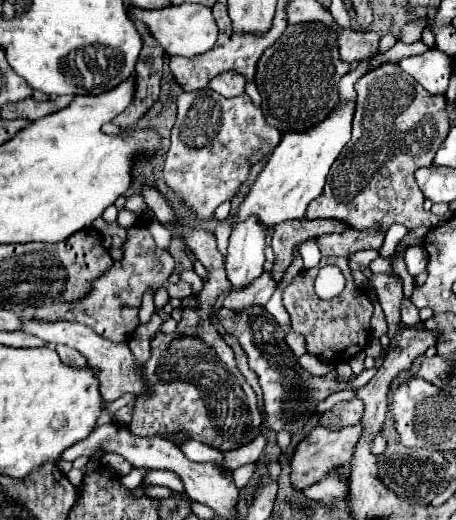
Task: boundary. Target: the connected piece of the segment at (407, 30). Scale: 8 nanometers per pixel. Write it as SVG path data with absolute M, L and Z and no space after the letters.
M419 20L419 22L409 22L405 28L403 28L403 42L411 44L415 40L421 40L421 32L425 28L425 20Z

